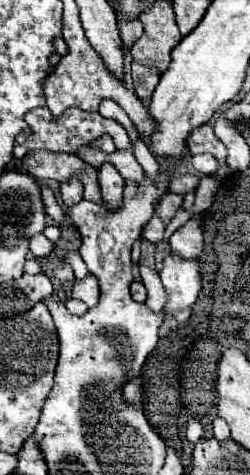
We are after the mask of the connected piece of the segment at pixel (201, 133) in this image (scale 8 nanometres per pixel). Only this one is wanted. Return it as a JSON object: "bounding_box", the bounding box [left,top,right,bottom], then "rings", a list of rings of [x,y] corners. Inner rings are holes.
{"bounding_box":[188,125,226,163],"rings":[[[202,125],[192,131],[188,137],[188,149],[192,153],[210,153],[218,159],[218,163],[226,163],[226,145],[216,137],[210,125]]]}

